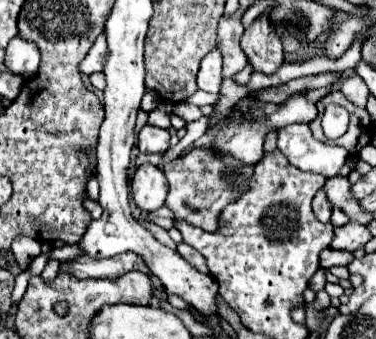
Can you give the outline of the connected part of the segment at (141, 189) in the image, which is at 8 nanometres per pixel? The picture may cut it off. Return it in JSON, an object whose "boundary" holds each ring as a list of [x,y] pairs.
{"boundary":[[[142,164],[132,178],[132,200],[142,212],[158,210],[168,194],[166,176],[154,164]]]}

